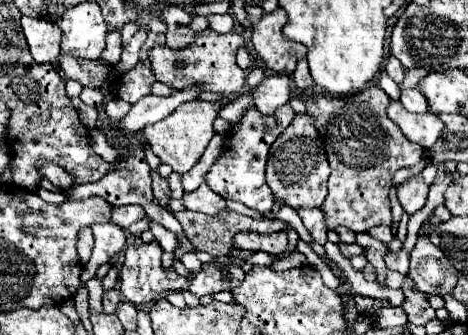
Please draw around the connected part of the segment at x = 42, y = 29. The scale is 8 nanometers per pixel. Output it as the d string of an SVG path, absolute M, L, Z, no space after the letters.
M23 16L21 26L23 26L23 34L27 38L27 44L35 62L39 64L53 62L59 56L61 30L55 22Z

